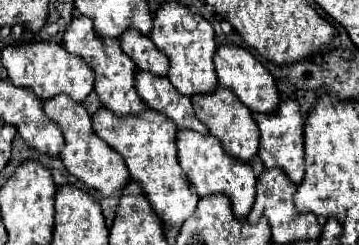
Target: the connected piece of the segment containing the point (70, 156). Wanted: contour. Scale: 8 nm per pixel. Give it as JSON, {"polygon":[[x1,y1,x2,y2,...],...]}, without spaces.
{"polygon":[[65,94,59,98,51,98,51,102,47,102,43,106,43,110,45,110,47,118,53,120,63,132,65,148,61,150,59,156,61,156,65,168,83,184,93,186,101,196,113,196,113,194,123,192,123,188,129,182,129,170,127,170,123,158,93,132,87,110,77,102,71,102,71,98,67,98]]}

